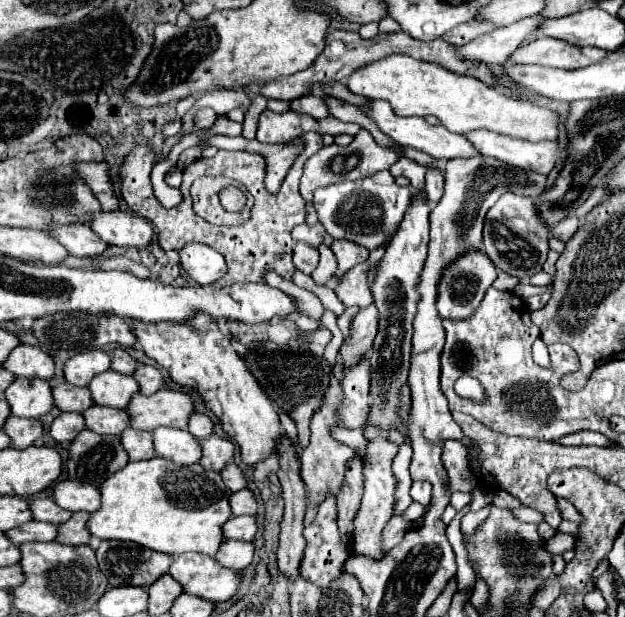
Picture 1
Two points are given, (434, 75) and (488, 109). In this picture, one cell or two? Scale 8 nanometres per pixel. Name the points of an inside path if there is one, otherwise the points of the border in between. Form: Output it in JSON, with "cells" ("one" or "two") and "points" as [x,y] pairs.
{"cells":"one","points":[[475,110]]}

